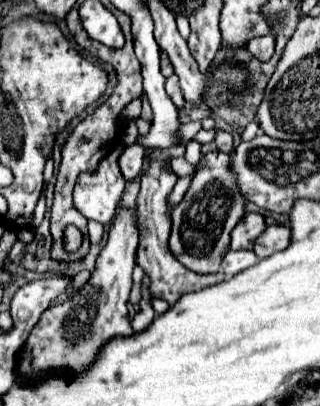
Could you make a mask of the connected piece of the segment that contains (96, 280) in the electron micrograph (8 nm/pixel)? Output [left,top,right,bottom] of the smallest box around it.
[18,210,136,382]

